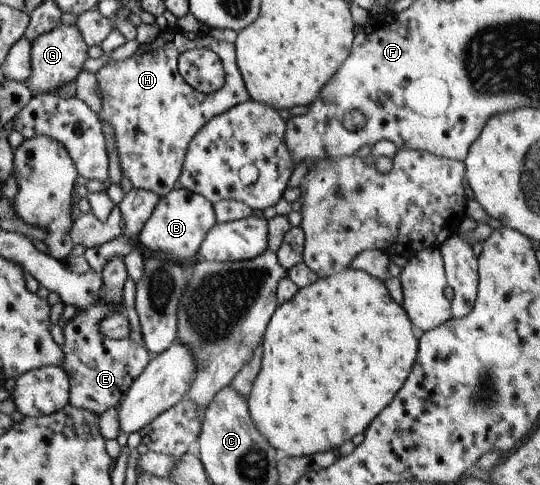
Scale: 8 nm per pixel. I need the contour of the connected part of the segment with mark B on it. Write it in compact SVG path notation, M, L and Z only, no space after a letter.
M172 189L156 204L154 211L139 231L137 246L144 253L158 254L174 262L186 261L194 255L206 232L217 221L211 203L187 189Z

